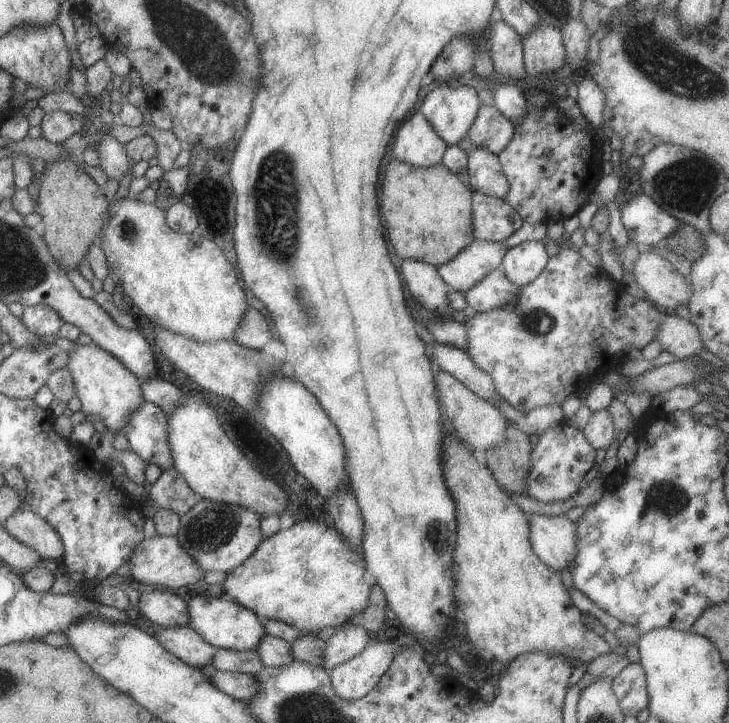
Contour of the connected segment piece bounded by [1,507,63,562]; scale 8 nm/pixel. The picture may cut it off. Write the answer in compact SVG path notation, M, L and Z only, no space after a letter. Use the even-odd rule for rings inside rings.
M28 508L12 513L1 526L12 538L34 551L42 560L61 561L63 548L57 532Z

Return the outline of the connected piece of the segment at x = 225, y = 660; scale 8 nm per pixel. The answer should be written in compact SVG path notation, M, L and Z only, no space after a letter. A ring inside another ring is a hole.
M218 648L212 657L211 667L217 671L244 673L251 676L264 668L254 650L233 651Z

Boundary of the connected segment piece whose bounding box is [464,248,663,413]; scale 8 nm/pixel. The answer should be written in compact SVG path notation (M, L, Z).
M569 248L560 249L548 258L537 278L518 288L516 298L516 305L508 303L480 313L469 312L464 328L468 358L491 378L496 394L522 413L546 405L561 406L570 393L580 396L596 379L618 370L627 361L623 350L630 346L641 350L652 342L663 316L663 312L645 298L629 296L603 269L593 268Z

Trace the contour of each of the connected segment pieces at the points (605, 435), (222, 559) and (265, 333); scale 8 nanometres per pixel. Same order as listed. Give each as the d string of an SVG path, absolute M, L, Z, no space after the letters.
M604 409L593 412L583 428L587 443L595 450L605 449L616 437L618 428L613 424L613 410Z
M200 499L180 516L180 528L175 536L182 550L191 556L205 571L228 574L242 564L262 542L259 514L248 509L223 502Z
M250 305L240 317L232 338L236 344L249 349L273 349L273 339L270 336L265 318Z

